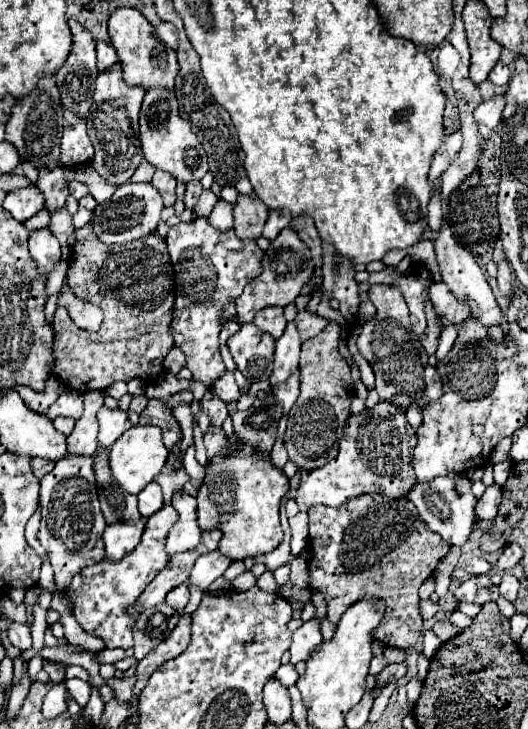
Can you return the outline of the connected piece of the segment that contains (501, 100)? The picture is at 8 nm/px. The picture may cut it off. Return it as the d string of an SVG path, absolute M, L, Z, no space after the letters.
M495 95L489 101L483 101L477 109L475 109L475 121L479 125L485 125L489 129L495 129L501 121L501 113L505 107L505 95Z

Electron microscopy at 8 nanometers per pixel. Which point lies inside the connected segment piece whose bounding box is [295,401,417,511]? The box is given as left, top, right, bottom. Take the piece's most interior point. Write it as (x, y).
(375, 453)

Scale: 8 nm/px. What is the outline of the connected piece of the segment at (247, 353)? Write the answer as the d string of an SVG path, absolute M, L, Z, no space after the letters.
M241 325L241 329L227 339L231 355L249 383L269 379L273 371L273 349L275 339L251 325Z

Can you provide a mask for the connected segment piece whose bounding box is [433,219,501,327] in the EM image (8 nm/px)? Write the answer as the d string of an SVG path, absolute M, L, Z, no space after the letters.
M447 219L441 221L441 229L439 229L437 237L433 239L433 245L435 245L435 253L437 253L441 277L449 285L449 289L455 293L455 297L461 299L461 301L467 299L467 303L471 307L471 315L475 315L485 327L499 323L501 321L501 309L499 309L493 293L491 293L491 287L489 287L489 283L485 279L485 273L477 265L475 257L455 239L455 235L453 235Z

